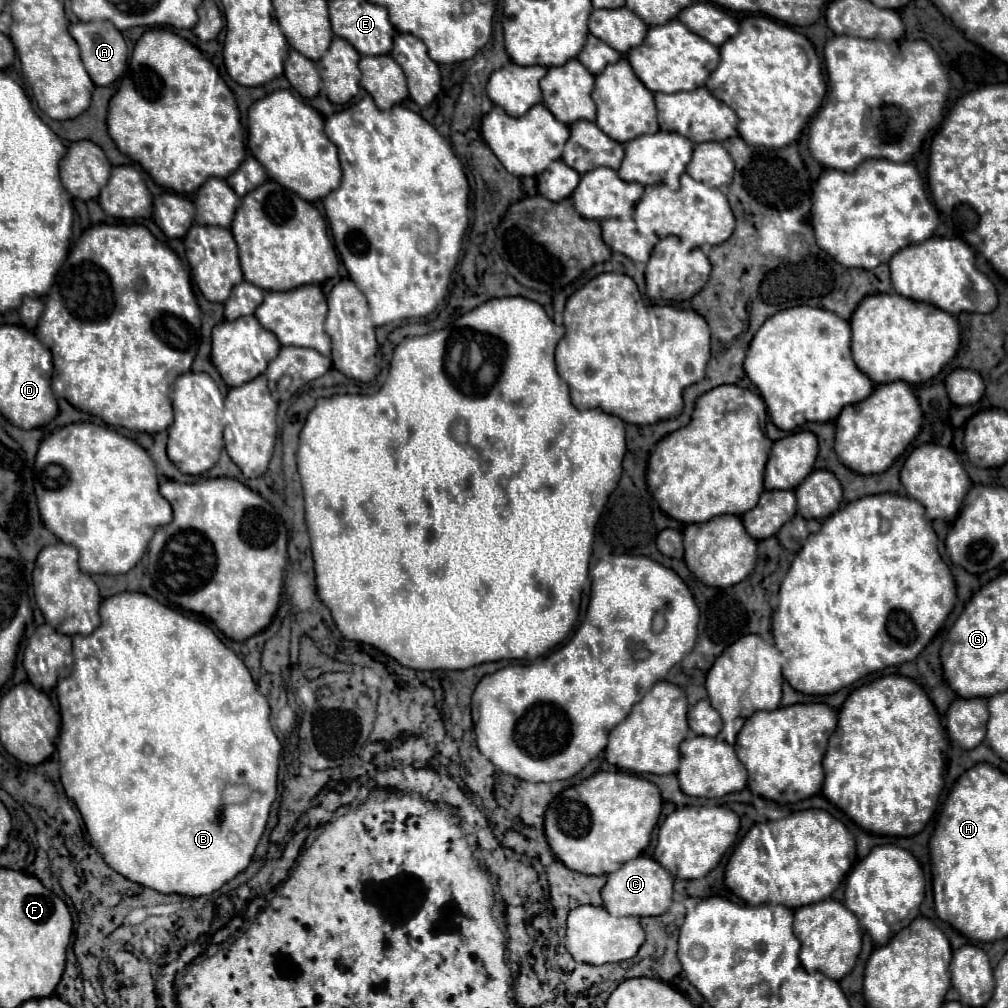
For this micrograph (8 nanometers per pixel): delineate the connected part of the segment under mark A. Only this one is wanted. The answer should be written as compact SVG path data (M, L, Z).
M91 20L91 22L77 22L69 26L71 36L77 40L81 48L81 60L91 76L91 80L97 86L109 86L115 82L127 64L127 44L121 36L121 32L109 22L109 20Z

